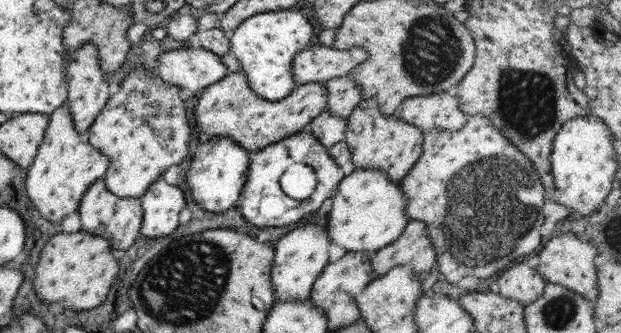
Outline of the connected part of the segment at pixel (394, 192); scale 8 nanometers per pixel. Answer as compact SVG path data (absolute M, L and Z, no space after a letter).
M348 168L329 200L326 230L331 243L346 252L375 253L403 233L409 219L404 214L406 197L399 182L392 182L380 169Z

